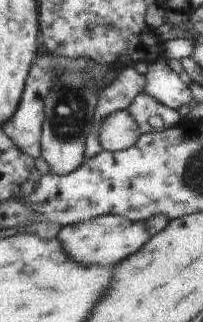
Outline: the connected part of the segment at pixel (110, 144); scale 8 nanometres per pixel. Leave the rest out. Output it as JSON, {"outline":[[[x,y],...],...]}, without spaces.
{"outline":[[[127,111],[105,116],[97,128],[101,148],[107,152],[121,151],[134,146],[141,136],[138,122]]]}

